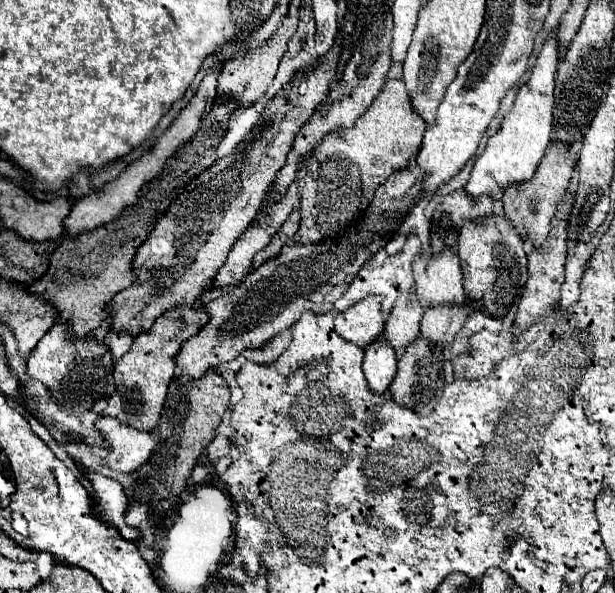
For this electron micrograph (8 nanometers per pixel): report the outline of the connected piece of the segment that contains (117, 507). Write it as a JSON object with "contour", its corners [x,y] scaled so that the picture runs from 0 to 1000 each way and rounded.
{"contour":[[[143,798],[140,804],[150,815],[150,825],[153,825],[150,838],[159,848],[159,865],[166,865],[166,875],[179,879],[179,885],[192,889],[198,906],[205,906],[211,912],[224,909],[228,895],[215,892],[202,882],[202,862],[205,862],[208,841],[205,841],[198,818],[185,808],[176,808],[176,804],[159,801],[159,798]]]}

